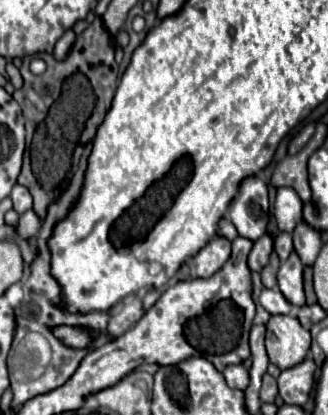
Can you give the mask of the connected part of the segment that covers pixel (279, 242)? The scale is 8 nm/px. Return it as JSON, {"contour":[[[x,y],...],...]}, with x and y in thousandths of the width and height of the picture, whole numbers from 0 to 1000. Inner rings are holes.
{"contour":[[[857,559],[857,564],[838,573],[838,607],[851,612],[857,631],[869,631],[869,627],[881,622],[881,612],[893,607],[893,578],[887,578],[887,564]]]}

